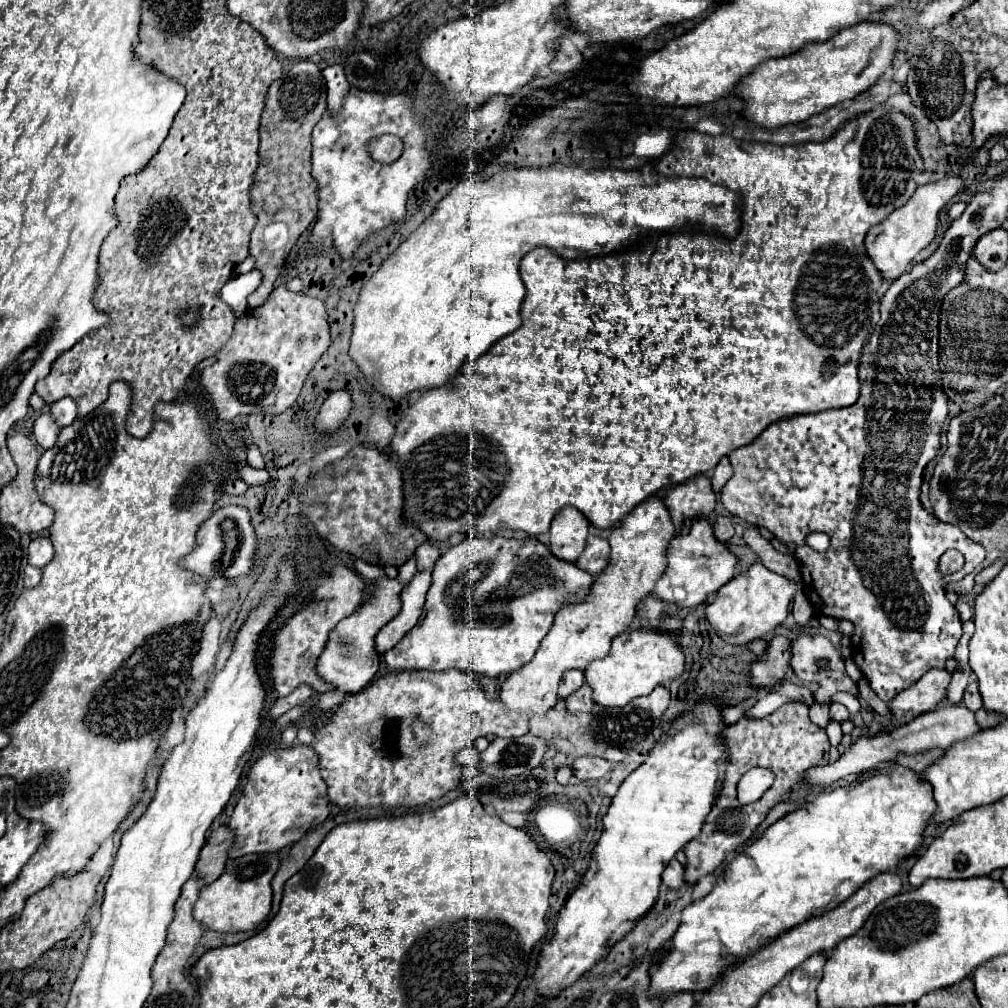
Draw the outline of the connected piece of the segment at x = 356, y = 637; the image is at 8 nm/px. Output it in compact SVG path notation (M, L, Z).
M409 557L407 563L404 563L403 567L399 567L399 579L397 579L399 585L381 585L381 583L389 581L389 577L385 575L385 571L381 567L375 567L371 563L361 563L359 559L353 559L353 561L355 561L355 569L365 579L371 579L379 587L375 587L373 595L363 603L361 611L356 611L349 617L341 619L341 623L337 623L337 627L331 631L331 635L327 639L327 645L325 645L323 653L317 659L317 673L319 673L319 677L325 683L329 683L335 691L343 691L343 693L357 693L357 691L361 691L373 679L373 675L377 673L377 669L379 669L379 655L375 651L375 635L381 631L381 627L385 623L391 621L393 615L399 613L399 607L401 607L399 595L403 591L399 587L405 587L417 571L415 557Z

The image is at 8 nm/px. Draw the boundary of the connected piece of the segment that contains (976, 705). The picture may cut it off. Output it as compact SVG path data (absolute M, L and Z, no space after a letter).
M969 681L967 689L965 689L965 695L963 695L963 705L969 709L969 711L979 711L983 705L981 705L981 695L979 695L979 689L977 689L977 681Z

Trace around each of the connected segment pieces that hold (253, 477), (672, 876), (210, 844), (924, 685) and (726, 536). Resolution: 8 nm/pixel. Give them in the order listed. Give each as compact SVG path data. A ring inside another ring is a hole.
M247 463L237 465L237 473L239 473L239 479L245 481L247 485L261 485L269 481L269 473L265 469L253 469Z
M671 859L671 863L665 867L665 871L663 871L663 875L661 875L661 879L663 879L663 883L669 887L669 889L677 889L677 887L681 887L685 881L683 881L683 865L677 861L677 859Z
M219 827L209 833L207 843L201 849L195 873L203 879L205 885L213 883L223 871L227 863L227 851L233 843L233 833L227 827Z
M945 669L927 671L917 683L901 691L891 703L889 711L899 725L909 723L917 715L933 711L939 701L945 699L945 689L951 681L951 673Z
M717 517L717 521L713 523L713 535L715 535L715 539L721 541L721 543L729 543L733 533L735 533L733 521L729 517Z

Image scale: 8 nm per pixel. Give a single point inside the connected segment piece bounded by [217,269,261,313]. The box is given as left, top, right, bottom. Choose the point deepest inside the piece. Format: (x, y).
(235, 292)

